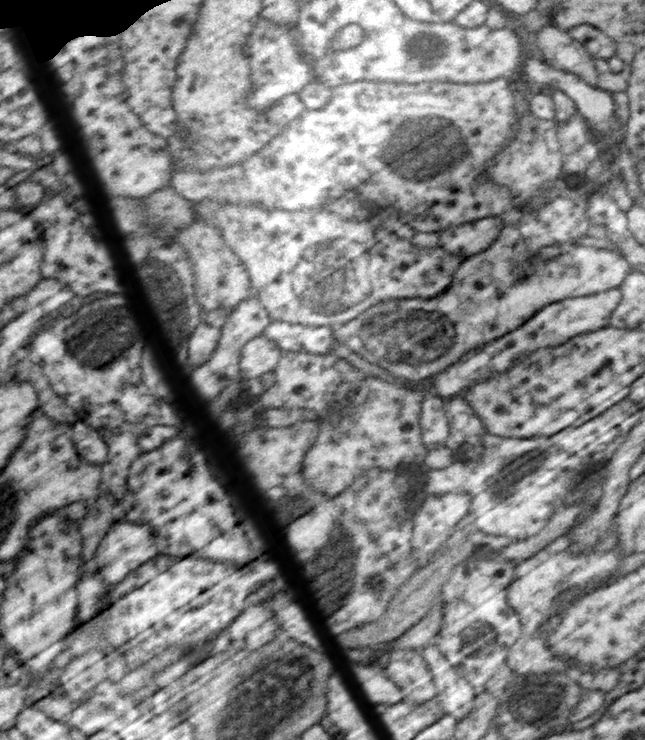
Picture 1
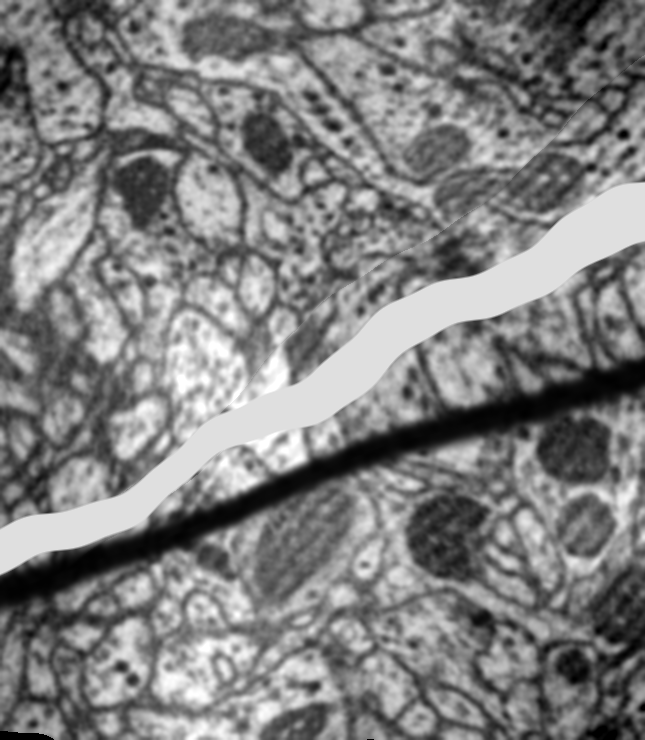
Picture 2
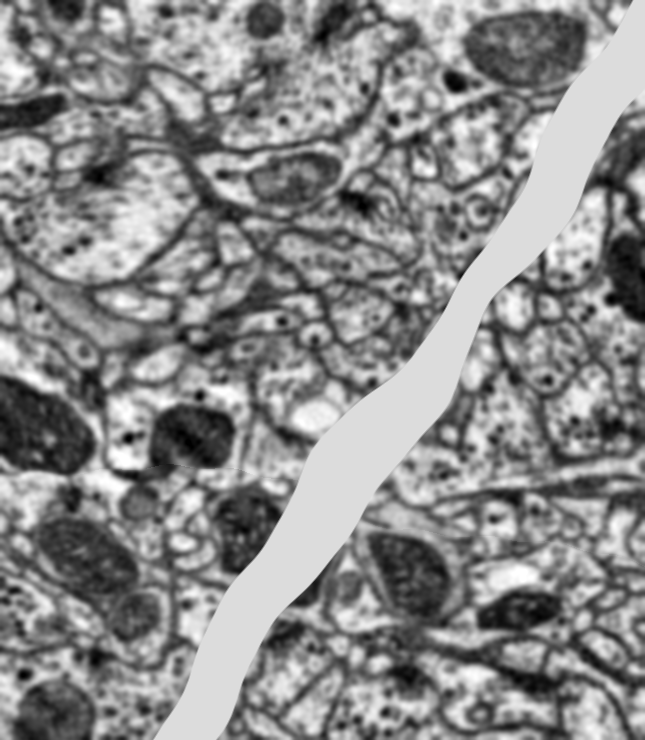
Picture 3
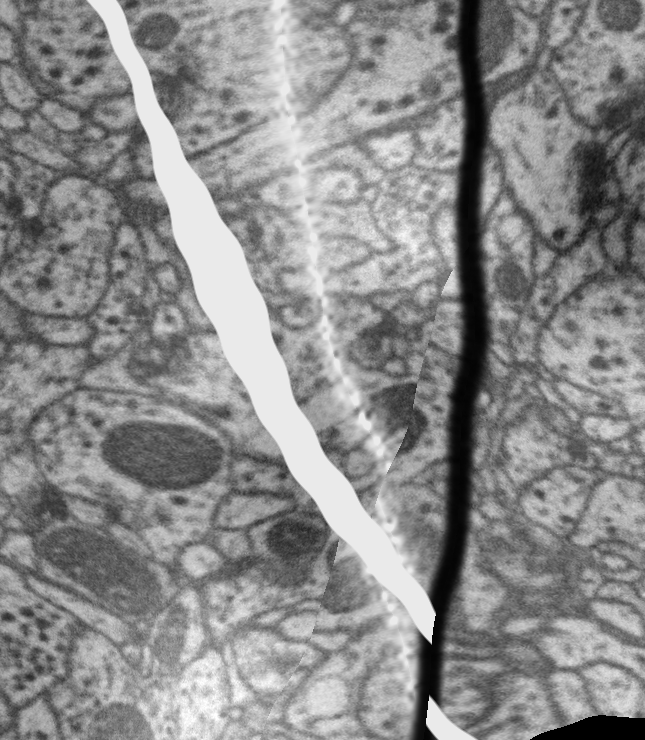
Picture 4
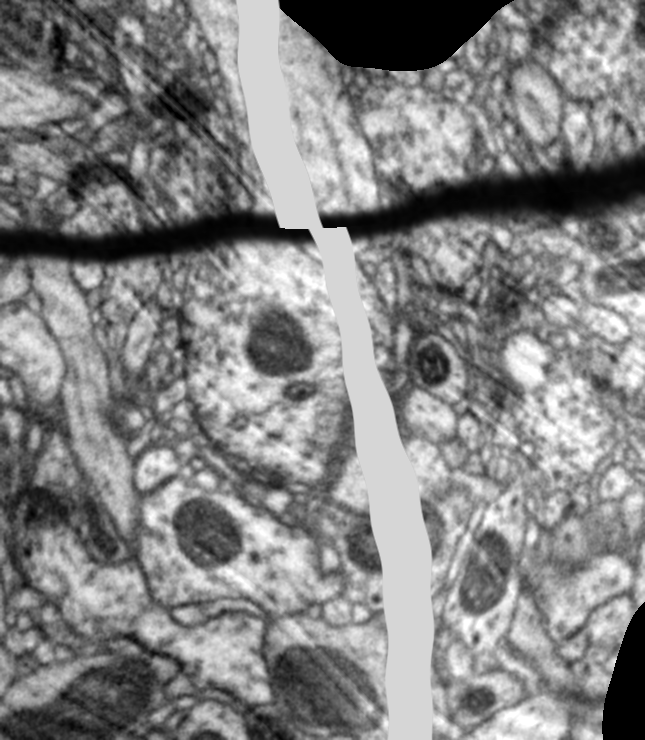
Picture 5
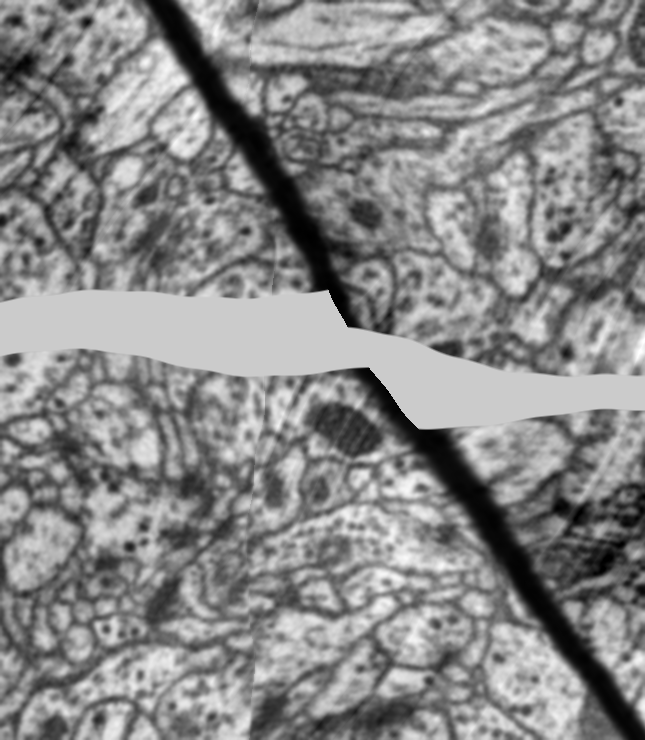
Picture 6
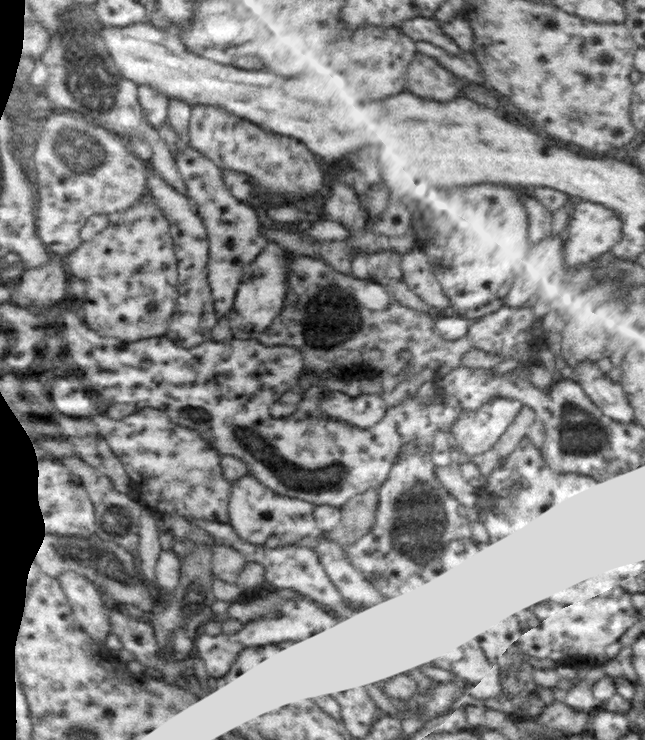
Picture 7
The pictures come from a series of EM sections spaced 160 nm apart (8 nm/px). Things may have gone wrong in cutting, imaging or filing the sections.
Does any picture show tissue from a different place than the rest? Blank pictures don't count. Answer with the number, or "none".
5

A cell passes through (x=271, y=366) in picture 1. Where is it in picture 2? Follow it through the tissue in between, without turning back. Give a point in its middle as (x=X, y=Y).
(x=363, y=201)

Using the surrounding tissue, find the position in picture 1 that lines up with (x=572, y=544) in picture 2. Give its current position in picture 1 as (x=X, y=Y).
(x=469, y=653)

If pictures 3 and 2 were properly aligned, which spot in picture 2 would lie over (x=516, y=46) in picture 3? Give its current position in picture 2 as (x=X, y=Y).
(x=221, y=32)

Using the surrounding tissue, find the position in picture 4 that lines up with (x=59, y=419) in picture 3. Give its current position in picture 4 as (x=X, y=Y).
(x=0, y=436)

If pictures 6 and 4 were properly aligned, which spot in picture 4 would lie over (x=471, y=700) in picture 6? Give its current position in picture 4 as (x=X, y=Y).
(x=237, y=725)

